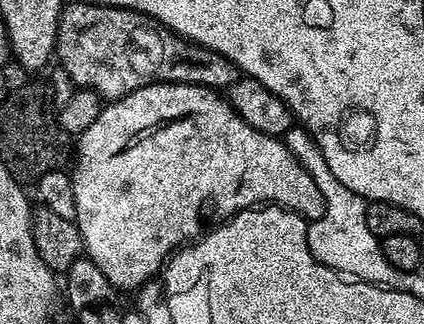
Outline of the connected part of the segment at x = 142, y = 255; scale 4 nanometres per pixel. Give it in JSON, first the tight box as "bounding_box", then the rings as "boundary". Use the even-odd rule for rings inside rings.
{"bounding_box":[72,91,326,289],"boundary":[[[216,91],[216,99],[220,99],[220,109],[162,117],[152,125],[138,129],[110,157],[110,161],[102,155],[96,161],[92,139],[86,139],[84,147],[76,147],[78,158],[72,168],[76,191],[74,221],[90,261],[104,271],[115,289],[141,289],[163,268],[171,254],[197,241],[215,223],[233,217],[242,209],[253,209],[267,203],[280,205],[300,214],[307,222],[324,215],[326,204],[324,195],[320,195],[320,187],[316,187],[316,179],[312,179],[305,167],[290,154],[285,140],[256,131],[256,127],[244,123],[221,92]],[[100,159],[108,165],[100,165]]]}

